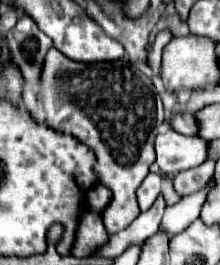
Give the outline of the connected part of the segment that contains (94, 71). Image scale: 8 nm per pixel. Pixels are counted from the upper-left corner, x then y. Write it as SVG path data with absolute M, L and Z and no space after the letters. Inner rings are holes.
M51 47L45 55L41 79L39 79L39 95L45 109L45 125L57 133L71 135L83 145L91 147L95 153L95 175L97 181L111 191L111 201L101 211L103 225L109 235L123 231L137 219L139 205L137 205L137 187L149 175L149 167L155 163L155 137L159 133L161 123L165 121L163 105L157 101L157 93L153 81L141 73L135 63L129 59L119 59L111 63L77 63L61 55L55 47Z

